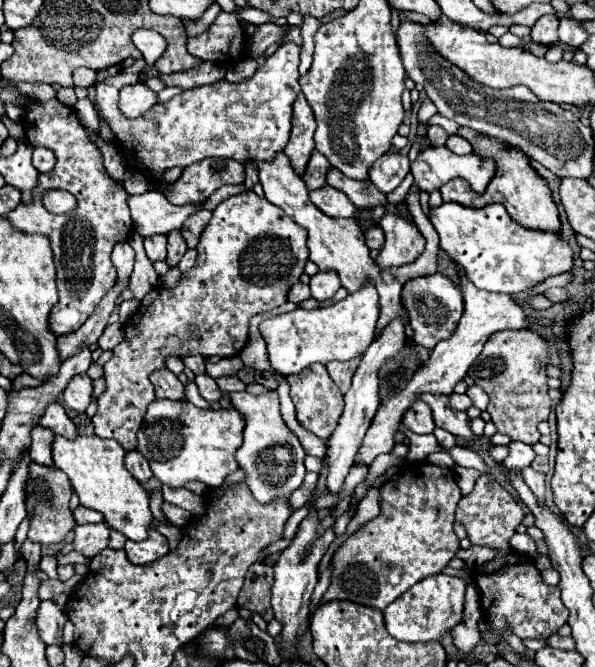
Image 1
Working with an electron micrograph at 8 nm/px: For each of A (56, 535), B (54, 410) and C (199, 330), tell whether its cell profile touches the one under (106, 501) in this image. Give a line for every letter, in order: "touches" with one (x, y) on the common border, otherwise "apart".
A: touches (64, 474)
B: touches (66, 437)
C: touches (111, 439)

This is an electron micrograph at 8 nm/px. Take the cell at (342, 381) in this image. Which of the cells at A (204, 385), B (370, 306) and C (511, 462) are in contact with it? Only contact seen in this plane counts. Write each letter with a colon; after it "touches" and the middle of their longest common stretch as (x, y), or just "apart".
A: apart
B: touches (342, 360)
C: apart

